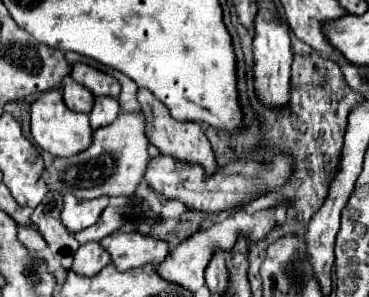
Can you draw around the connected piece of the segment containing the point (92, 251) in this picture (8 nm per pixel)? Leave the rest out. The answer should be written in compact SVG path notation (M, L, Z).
M86 243L84 247L80 247L76 251L72 271L78 275L84 275L84 277L92 277L100 269L104 269L108 263L110 263L110 255L108 255L108 251L104 251L100 247L100 243Z

